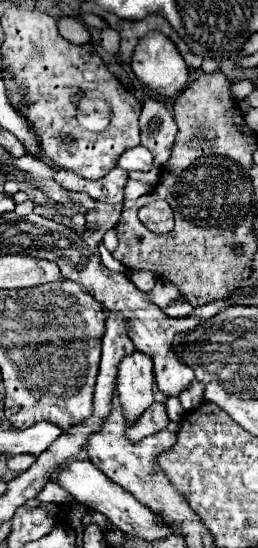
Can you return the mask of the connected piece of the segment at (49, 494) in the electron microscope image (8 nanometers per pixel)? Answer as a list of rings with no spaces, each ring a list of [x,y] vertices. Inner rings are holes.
[[[54,482],[44,484],[44,490],[40,490],[36,498],[38,498],[40,502],[56,502],[56,504],[66,504],[66,502],[70,502],[70,504],[72,504],[72,498],[68,496],[68,492],[64,492],[64,490],[62,490],[58,484],[54,484]]]

